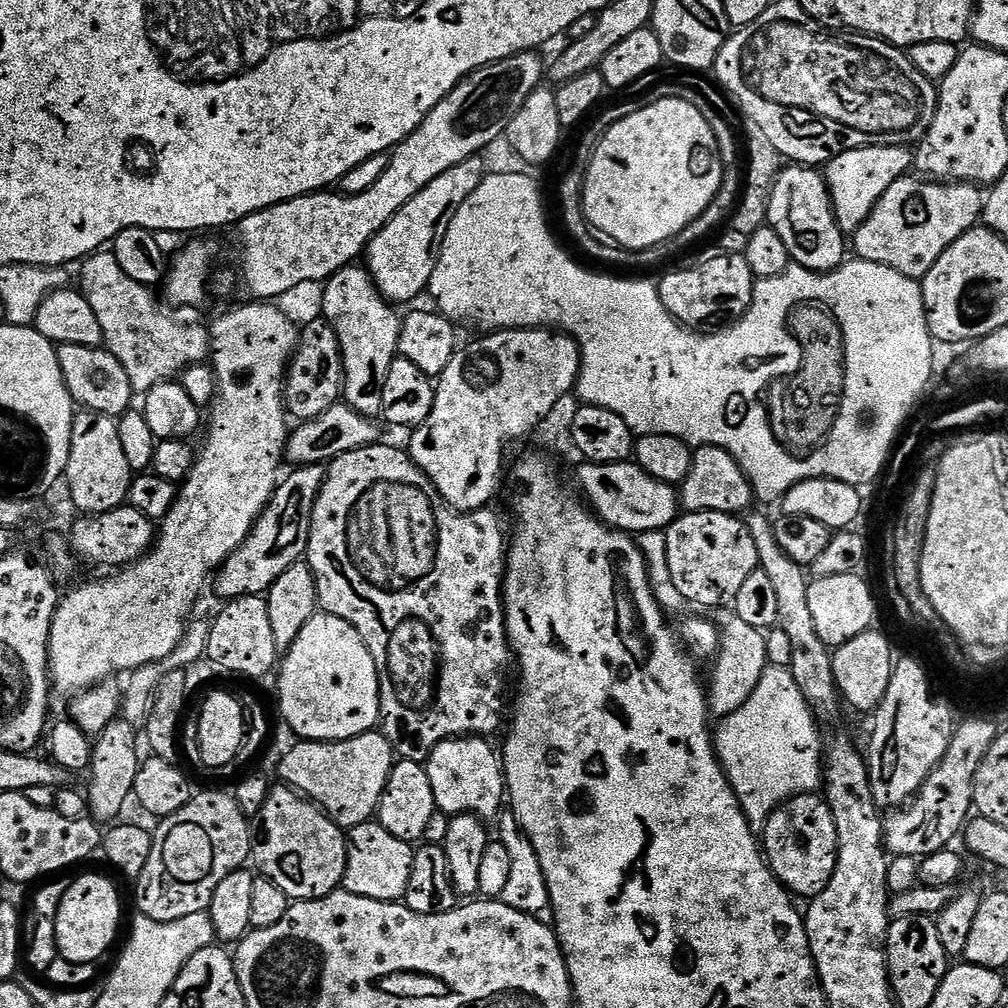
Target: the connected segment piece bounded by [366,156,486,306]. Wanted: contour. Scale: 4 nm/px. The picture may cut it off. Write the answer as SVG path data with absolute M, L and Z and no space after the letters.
M472 156L446 170L446 174L438 174L438 178L414 194L414 198L410 198L410 202L406 202L406 206L402 206L402 210L398 210L390 222L386 222L386 226L378 230L378 234L368 244L366 267L385 300L401 306L428 292L428 283L434 274L446 230L450 230L450 222L458 206L462 206L462 202L466 202L466 198L470 198L470 194L474 194L474 190L478 190L484 181L486 169L482 161L480 156Z

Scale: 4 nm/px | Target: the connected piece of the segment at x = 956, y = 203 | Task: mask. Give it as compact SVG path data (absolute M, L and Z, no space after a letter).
M905 174L894 182L894 186L890 186L890 190L886 190L886 194L882 194L870 218L863 227L856 230L855 255L859 259L890 266L914 280L923 281L924 275L932 269L934 262L938 262L938 258L942 258L944 251L955 240L962 238L962 234L966 234L971 228L981 223L985 199L985 193L975 184L933 182L928 178L917 178L915 175Z

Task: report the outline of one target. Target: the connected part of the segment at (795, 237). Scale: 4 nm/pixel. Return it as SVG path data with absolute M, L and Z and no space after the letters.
M788 166L781 171L774 190L770 194L767 227L773 228L778 234L778 238L782 238L791 263L800 264L804 268L809 268L812 272L823 273L833 272L845 263L844 240L846 240L846 233L843 232L836 221L836 215L832 209L832 199L828 193L828 182L824 178L824 173L815 167Z

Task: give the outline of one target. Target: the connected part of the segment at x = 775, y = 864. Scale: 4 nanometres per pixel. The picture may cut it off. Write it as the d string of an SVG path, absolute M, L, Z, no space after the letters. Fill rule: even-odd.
M805 794L785 800L769 814L762 829L762 851L768 867L789 893L797 897L817 896L830 882L836 865L838 834L834 818L827 799L820 797L819 800L818 797L816 794Z

